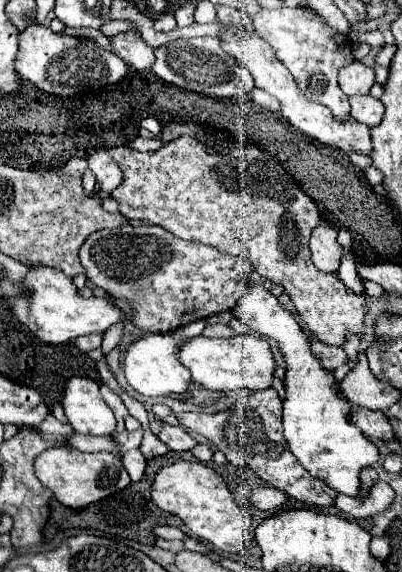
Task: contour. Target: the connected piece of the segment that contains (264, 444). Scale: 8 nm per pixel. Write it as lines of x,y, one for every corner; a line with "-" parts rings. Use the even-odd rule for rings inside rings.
272,387
264,391
254,391
250,399
222,413
180,413
178,419
186,429
192,429
212,441
232,465
252,469
262,481
266,481
270,487
284,491
288,497
318,507
334,505
338,493
326,483
320,483
320,479
308,475
308,471
304,471
304,467
296,463
296,457
288,451
288,443
282,433
282,401
-
260,421
264,425
264,433
260,429

